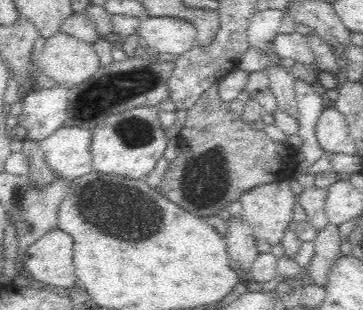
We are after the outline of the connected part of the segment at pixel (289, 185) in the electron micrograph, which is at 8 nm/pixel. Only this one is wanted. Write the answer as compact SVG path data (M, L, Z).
M286 179L255 186L239 198L242 206L241 216L253 226L254 238L263 247L281 244L281 239L292 222L296 189L292 179Z

